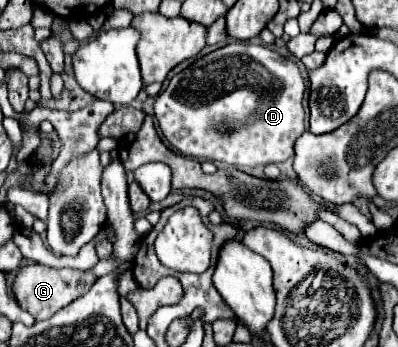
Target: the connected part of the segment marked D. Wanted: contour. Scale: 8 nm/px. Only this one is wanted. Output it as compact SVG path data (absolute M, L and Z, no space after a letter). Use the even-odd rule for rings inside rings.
M232 42L202 56L180 74L176 74L170 80L168 88L158 94L154 102L154 112L166 140L184 156L192 156L199 161L226 162L238 168L256 168L278 164L294 156L294 142L304 132L302 94L304 80L292 60L284 60L278 52L266 46ZM222 120L236 124L236 132L230 136L220 136L216 124L220 124Z

